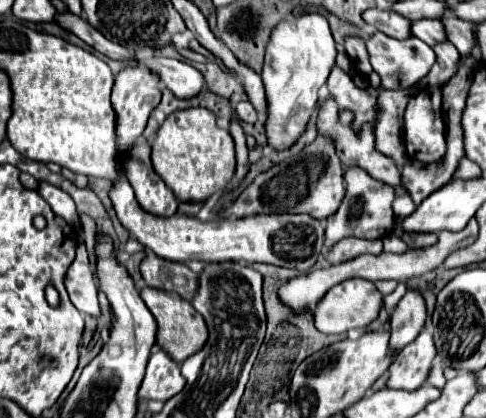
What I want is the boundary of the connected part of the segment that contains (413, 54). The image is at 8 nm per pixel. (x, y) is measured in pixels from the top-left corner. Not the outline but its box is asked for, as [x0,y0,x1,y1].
[366,32,436,90]

